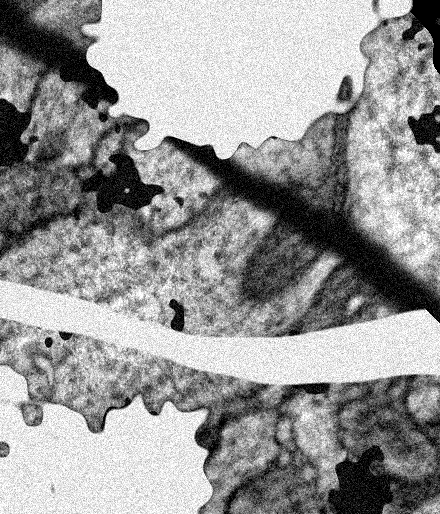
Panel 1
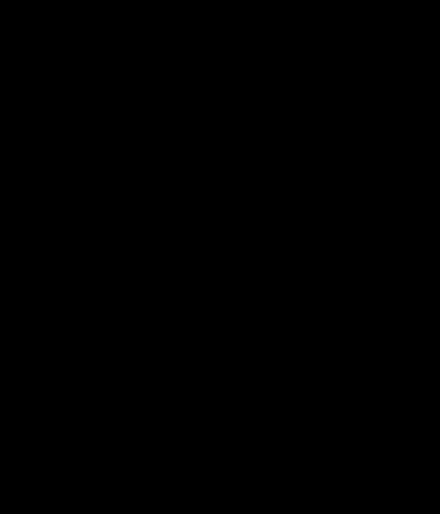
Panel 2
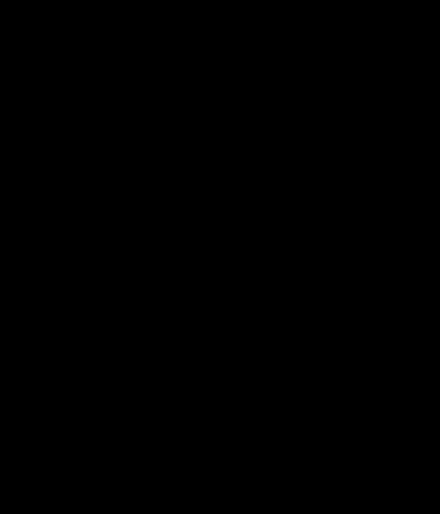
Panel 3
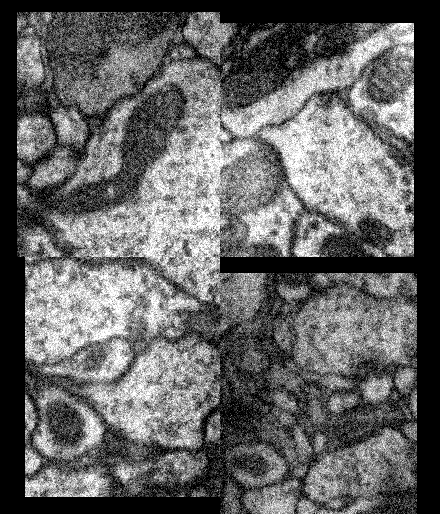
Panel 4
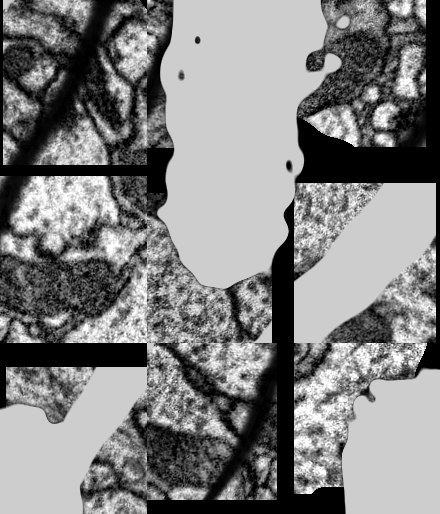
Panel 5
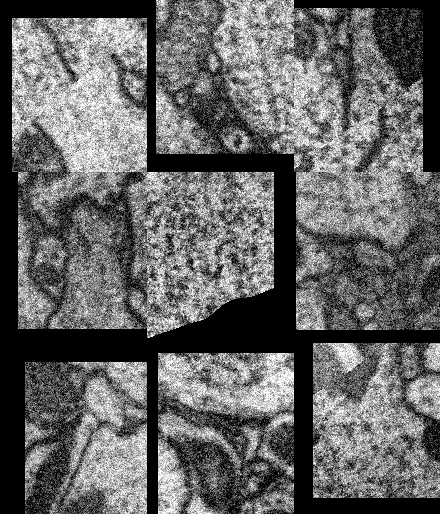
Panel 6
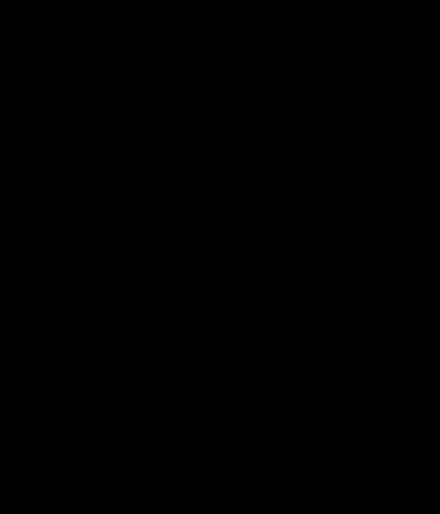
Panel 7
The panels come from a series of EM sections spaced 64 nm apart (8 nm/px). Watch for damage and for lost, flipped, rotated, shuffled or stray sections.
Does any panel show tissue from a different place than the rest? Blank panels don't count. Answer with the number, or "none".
none

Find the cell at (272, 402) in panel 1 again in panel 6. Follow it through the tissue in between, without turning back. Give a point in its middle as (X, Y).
(407, 353)

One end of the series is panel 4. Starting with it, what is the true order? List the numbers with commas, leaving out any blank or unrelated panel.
4, 5, 6, 1

